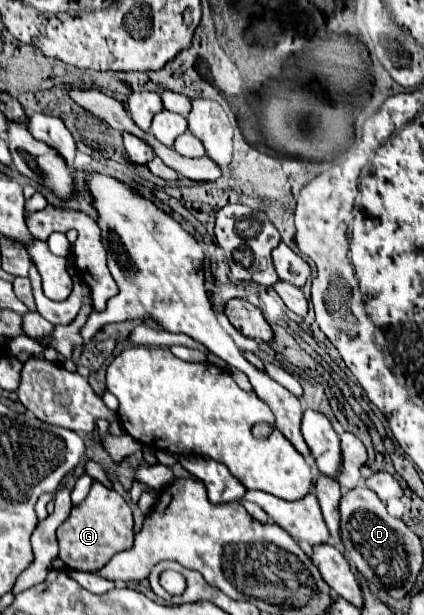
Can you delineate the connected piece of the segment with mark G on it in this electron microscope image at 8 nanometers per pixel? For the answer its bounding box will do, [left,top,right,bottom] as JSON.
[57,482,133,570]

